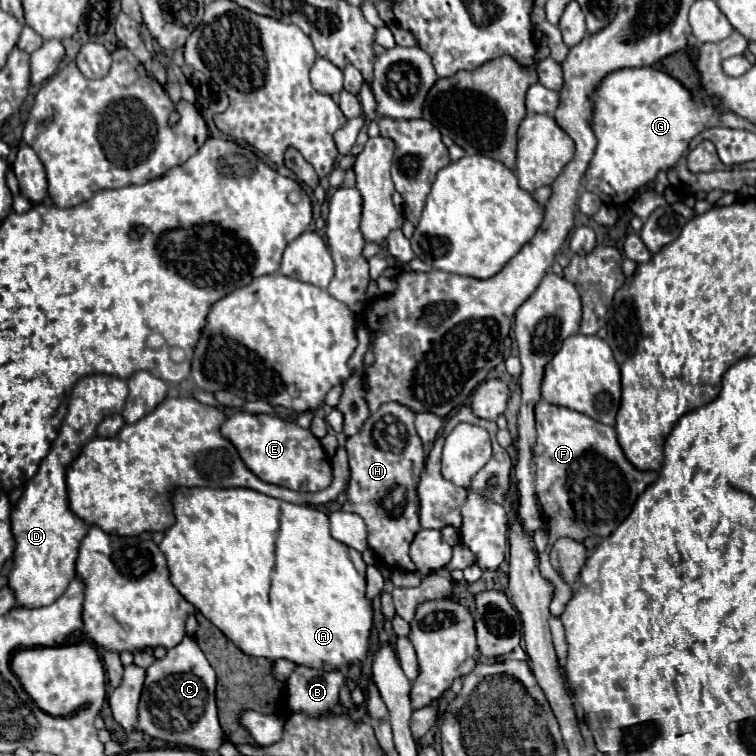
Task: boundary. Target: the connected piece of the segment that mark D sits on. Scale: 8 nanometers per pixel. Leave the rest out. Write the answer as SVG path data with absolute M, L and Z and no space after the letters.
M86 375L82 377L70 395L68 413L60 427L50 455L40 463L38 473L26 485L24 495L12 509L12 535L16 541L14 565L8 575L8 587L16 597L18 607L36 609L52 605L74 579L74 561L78 557L78 545L88 533L88 527L68 507L66 495L66 467L80 449L96 437L96 427L104 419L104 411L120 413L128 397L128 385L114 375Z

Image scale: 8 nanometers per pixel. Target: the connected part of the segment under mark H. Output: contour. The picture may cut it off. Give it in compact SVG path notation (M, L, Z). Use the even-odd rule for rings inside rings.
M386 403L372 413L358 435L346 439L350 483L344 511L358 513L368 527L368 545L392 569L414 571L408 547L420 529L416 485L424 469L422 441L414 429L414 413L398 403Z

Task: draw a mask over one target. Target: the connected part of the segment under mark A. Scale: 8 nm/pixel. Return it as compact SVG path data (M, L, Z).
M176 487L172 507L176 523L164 533L158 545L166 555L170 581L188 603L228 635L246 655L266 657L270 661L288 659L296 665L326 671L342 671L352 661L366 657L372 627L372 605L364 599L366 563L356 549L330 535L326 513L308 505L280 501L246 487Z

